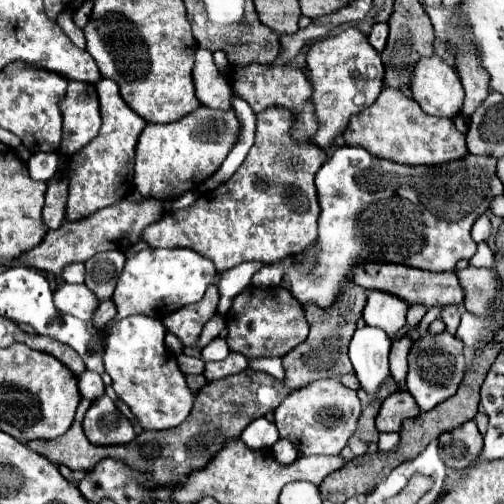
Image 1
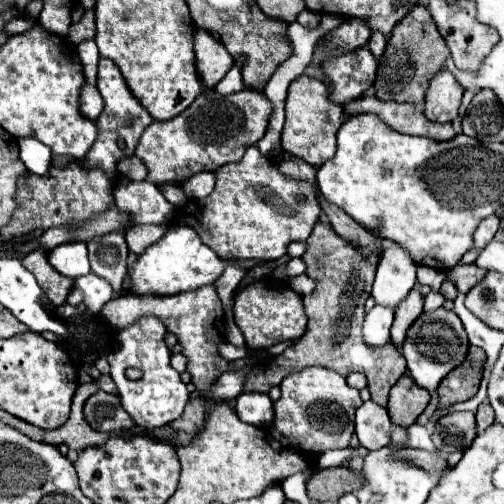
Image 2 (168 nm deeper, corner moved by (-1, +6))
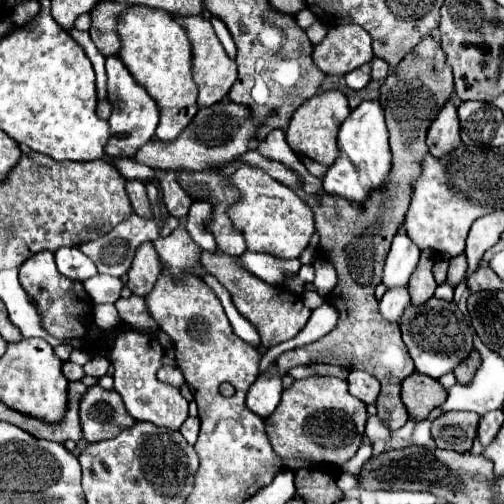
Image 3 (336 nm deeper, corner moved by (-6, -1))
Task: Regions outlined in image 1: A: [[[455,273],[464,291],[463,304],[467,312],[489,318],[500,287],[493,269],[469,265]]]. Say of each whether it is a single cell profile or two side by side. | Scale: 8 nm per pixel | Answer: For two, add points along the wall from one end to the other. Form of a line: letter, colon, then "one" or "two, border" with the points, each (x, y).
A: one

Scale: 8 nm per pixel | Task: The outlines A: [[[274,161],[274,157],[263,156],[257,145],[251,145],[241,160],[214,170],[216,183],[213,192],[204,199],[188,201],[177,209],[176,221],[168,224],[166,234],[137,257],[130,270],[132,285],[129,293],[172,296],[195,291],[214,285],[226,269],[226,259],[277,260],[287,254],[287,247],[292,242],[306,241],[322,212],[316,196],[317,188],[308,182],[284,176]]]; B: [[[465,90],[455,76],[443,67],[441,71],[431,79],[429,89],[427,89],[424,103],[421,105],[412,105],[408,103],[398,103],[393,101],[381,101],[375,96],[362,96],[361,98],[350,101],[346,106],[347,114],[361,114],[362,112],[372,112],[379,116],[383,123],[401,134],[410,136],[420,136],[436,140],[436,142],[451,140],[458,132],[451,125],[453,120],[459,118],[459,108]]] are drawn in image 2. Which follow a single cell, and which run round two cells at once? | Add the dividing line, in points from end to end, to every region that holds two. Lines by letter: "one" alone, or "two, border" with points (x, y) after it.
A: two, border (176, 221), (187, 224), (224, 260)
B: two, border (421, 105), (422, 113), (430, 121), (450, 123)

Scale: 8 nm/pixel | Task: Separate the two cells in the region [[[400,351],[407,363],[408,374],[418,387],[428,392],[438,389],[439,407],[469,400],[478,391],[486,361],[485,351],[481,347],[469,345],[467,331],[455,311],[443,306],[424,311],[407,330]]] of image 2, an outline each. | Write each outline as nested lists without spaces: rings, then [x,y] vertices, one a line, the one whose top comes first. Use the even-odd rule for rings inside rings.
[[[439,306],[436,310],[424,311],[417,317],[407,330],[400,351],[407,363],[408,374],[418,387],[432,392],[438,389],[439,383],[449,372],[454,371],[454,368],[458,368],[465,361],[469,347],[467,331],[459,316],[455,311]]]
[[[471,345],[465,361],[439,383],[439,407],[448,407],[473,398],[480,386],[485,361],[485,351]]]

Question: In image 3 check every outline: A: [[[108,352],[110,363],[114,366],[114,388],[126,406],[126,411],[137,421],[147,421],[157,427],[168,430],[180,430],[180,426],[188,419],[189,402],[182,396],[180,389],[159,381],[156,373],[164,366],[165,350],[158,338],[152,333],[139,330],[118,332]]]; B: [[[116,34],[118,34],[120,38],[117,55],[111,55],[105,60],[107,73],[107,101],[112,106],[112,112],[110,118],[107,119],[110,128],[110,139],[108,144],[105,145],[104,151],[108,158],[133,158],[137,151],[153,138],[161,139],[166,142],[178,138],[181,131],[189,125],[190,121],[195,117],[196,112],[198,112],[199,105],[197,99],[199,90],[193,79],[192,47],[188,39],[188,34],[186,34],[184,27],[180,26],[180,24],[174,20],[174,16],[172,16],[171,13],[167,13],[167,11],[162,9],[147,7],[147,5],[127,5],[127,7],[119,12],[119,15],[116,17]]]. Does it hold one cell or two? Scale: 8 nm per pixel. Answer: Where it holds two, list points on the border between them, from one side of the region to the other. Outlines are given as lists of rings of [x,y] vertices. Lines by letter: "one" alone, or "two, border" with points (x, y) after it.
A: one
B: two, border (116, 56), (131, 76), (147, 92), (157, 107), (158, 121), (154, 131), (155, 137)

